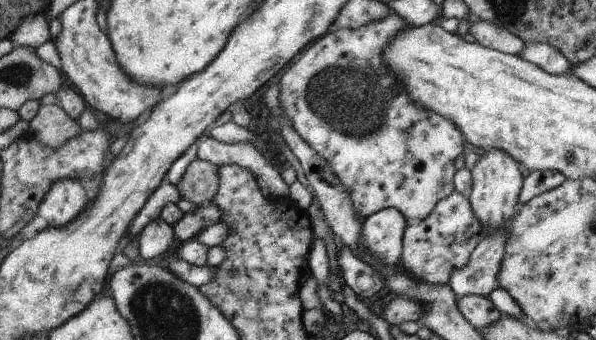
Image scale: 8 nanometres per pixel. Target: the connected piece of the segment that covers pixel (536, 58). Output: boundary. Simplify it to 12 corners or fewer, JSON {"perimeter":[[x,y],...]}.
{"perimeter":[[526,43],[517,55],[552,75],[574,75],[550,43]]}

